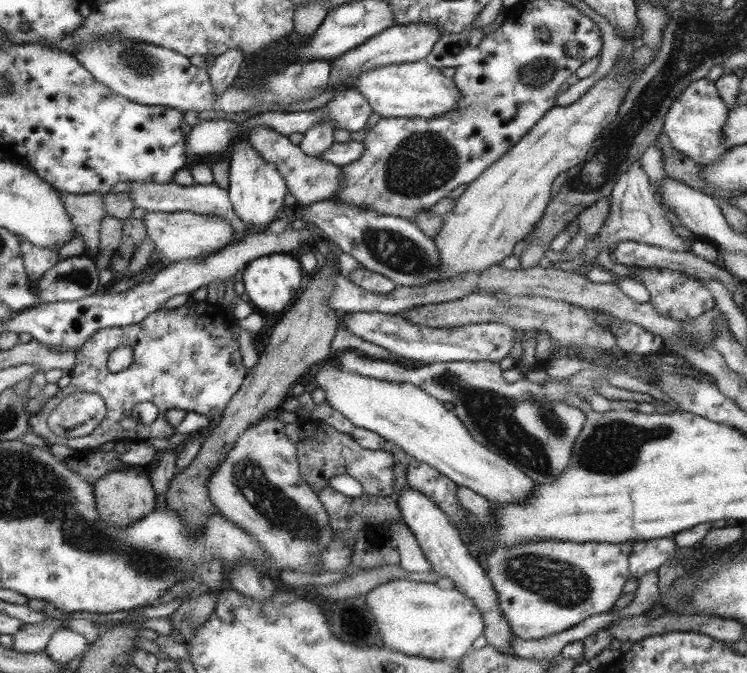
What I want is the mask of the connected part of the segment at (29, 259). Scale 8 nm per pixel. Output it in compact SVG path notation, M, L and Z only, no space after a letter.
M19 238L21 240L21 256L25 262L25 272L29 276L29 284L35 284L49 268L53 268L59 260L57 250L49 250L49 248L39 248L35 244L31 244L27 238Z

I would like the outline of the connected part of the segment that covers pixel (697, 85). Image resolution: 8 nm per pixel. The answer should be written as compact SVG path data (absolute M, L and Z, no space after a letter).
M701 78L689 84L681 92L681 96L673 100L663 118L661 134L669 138L673 150L681 152L689 160L695 160L699 166L713 164L727 152L727 146L723 142L723 124L727 120L727 112L729 108L723 104L721 96L717 94L715 82L711 82L709 78Z

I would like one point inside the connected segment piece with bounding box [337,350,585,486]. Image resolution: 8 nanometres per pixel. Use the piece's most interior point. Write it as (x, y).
(516, 421)

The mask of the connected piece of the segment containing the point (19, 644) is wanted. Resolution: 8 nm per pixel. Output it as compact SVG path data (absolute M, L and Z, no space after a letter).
M65 614L67 620L43 620L37 624L23 624L21 632L13 634L13 650L15 652L23 652L23 654L31 654L31 652L41 652L47 648L49 638L57 632L57 630L65 630L69 626L71 616Z

